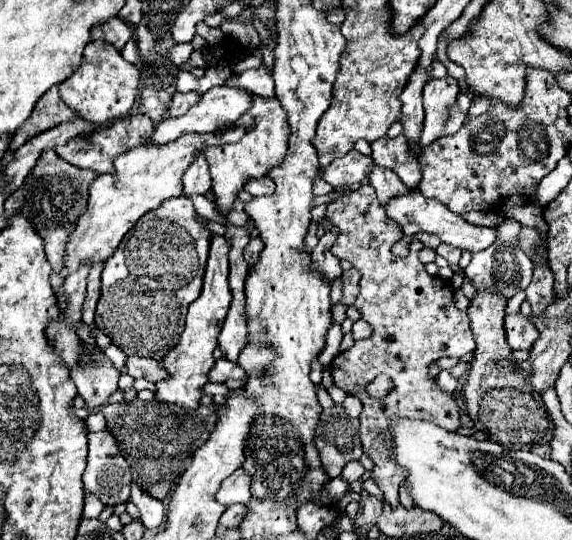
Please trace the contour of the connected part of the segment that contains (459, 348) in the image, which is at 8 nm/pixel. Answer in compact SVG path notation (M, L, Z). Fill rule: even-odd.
M365 183L359 189L341 195L327 205L329 221L339 229L339 237L331 247L331 253L341 261L349 261L359 273L359 295L353 307L361 313L361 319L373 327L369 339L355 341L355 345L339 353L331 363L333 383L345 393L355 395L363 403L363 415L359 415L363 453L375 463L373 481L385 495L385 501L399 505L399 487L403 481L403 469L391 465L387 457L389 449L377 441L379 433L387 429L391 417L417 417L443 425L449 431L459 429L459 405L453 395L443 395L437 381L429 377L431 361L439 357L463 357L475 351L475 339L465 311L459 311L453 303L453 287L441 277L433 277L425 271L417 259L423 243L413 239L409 243L409 255L393 255L393 245L403 237L399 225L387 221L385 209L379 203L375 189ZM377 375L389 375L393 389L383 399L373 399L367 393L367 385Z

